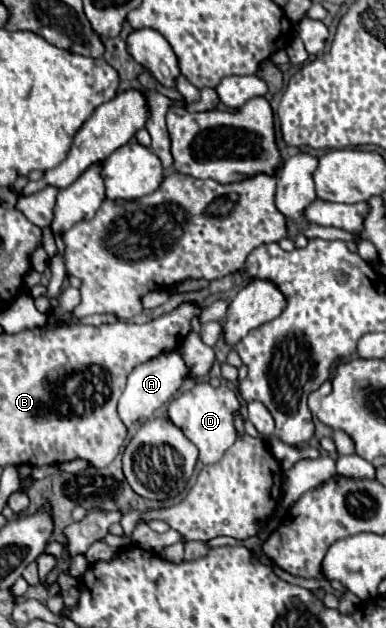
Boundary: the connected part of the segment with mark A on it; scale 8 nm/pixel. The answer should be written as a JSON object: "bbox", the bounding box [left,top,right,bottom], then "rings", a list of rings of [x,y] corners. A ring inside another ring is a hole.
{"bbox":[118,348,190,426],"rings":[[[182,348],[158,354],[156,358],[136,366],[136,370],[132,370],[132,374],[128,376],[126,390],[124,390],[124,394],[120,396],[120,402],[118,402],[118,414],[120,414],[122,422],[126,426],[132,426],[140,418],[142,420],[150,420],[150,416],[160,406],[164,406],[168,400],[172,400],[172,396],[180,390],[182,382],[188,376],[190,376],[190,366],[186,366],[186,362],[182,358]]]}

